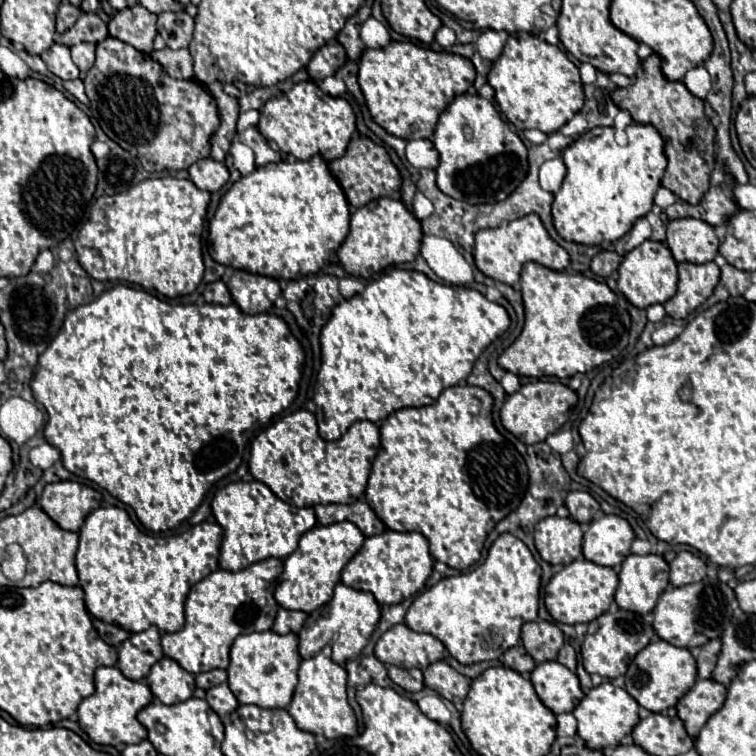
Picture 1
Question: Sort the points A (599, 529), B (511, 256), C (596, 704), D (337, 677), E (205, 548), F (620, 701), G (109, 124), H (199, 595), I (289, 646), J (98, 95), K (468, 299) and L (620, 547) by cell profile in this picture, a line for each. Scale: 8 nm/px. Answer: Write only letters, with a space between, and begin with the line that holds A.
A L
B
C F
D
E
G J
H
I
K

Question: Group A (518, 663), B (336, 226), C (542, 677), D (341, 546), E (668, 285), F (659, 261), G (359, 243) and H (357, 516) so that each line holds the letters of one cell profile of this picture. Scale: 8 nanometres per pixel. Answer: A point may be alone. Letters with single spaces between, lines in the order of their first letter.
A
B
C
D
E F
G
H

